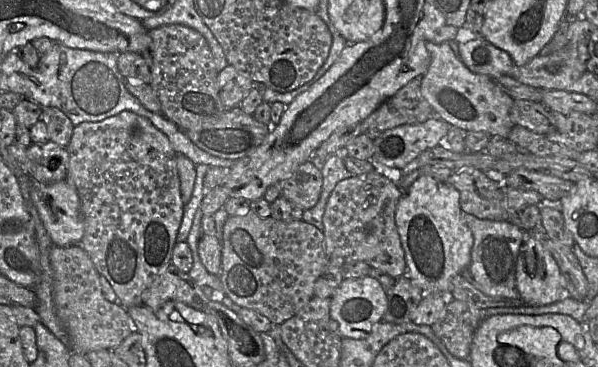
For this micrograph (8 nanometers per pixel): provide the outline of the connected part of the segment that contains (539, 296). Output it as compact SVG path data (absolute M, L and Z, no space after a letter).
M527 235L516 263L516 288L520 300L529 306L545 306L567 298L568 291L557 262L537 238Z

